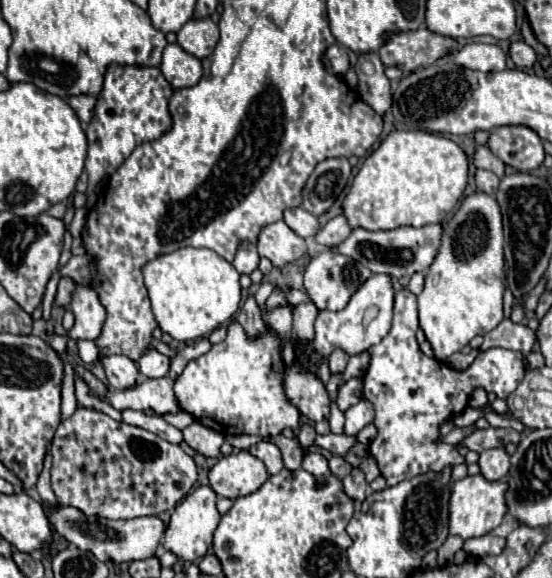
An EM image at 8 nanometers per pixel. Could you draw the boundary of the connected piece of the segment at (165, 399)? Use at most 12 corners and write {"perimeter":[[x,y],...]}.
{"perimeter":[[170,377],[142,379],[102,399],[118,411],[180,411]]}

